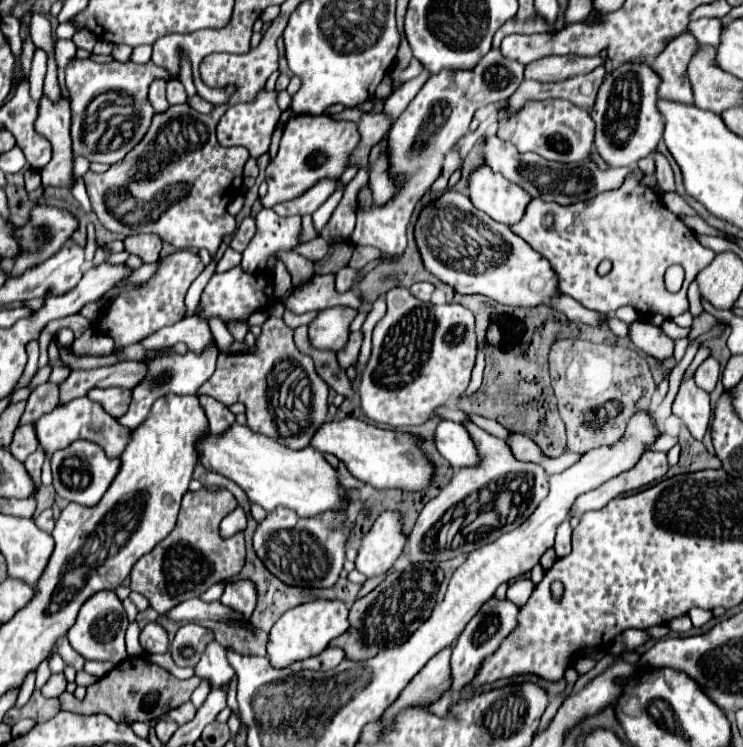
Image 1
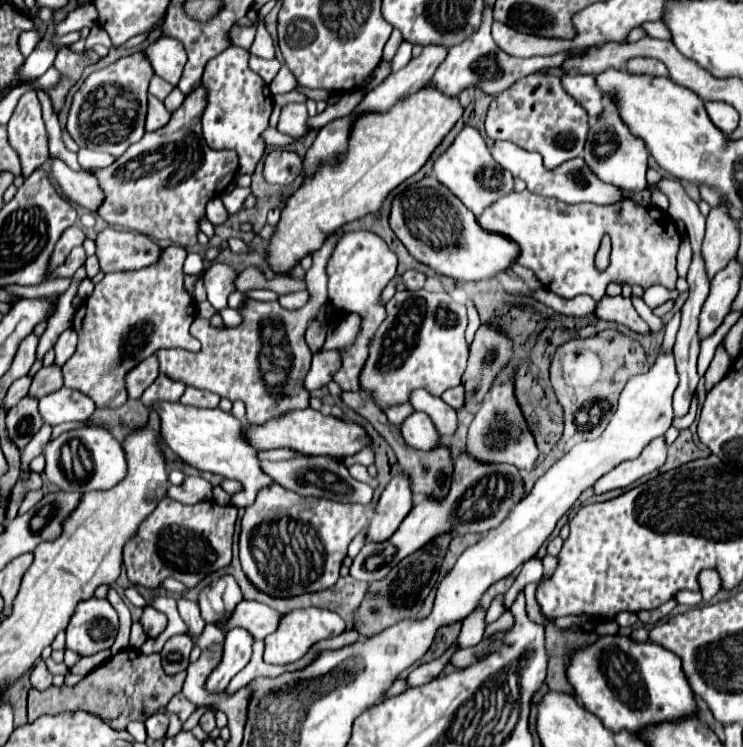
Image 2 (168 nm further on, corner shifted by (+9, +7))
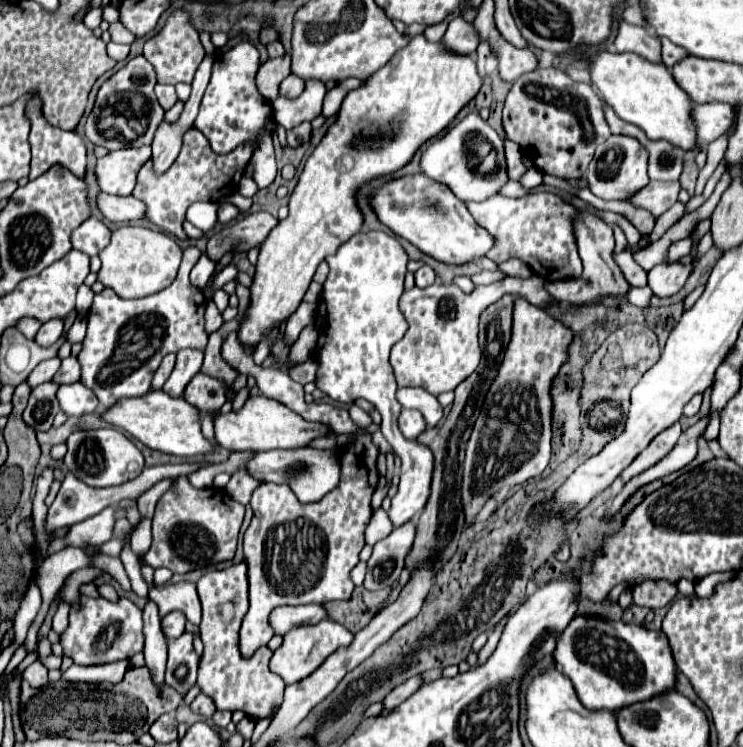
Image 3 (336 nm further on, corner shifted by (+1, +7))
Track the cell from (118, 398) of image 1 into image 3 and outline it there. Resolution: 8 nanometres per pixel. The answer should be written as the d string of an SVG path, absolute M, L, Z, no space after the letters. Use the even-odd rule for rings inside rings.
M194 246L184 250L182 264L172 286L134 300L120 298L114 290L104 288L94 296L94 304L88 314L88 332L84 348L78 354L82 366L82 378L100 400L100 408L110 408L120 398L136 398L150 390L152 376L160 366L162 358L182 348L204 350L204 308L206 298L200 288L192 286L190 270L198 262L202 252Z

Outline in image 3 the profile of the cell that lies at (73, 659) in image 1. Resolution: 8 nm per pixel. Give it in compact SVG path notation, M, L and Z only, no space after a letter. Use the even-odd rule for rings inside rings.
M62 602L62 604L58 606L58 610L56 610L56 614L54 614L54 620L52 620L52 628L54 628L56 634L62 634L64 628L68 626L68 610L70 610L70 606L68 606L66 602Z

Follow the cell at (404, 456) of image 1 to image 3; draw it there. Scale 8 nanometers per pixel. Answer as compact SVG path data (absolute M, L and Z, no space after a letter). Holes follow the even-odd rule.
M250 396L240 410L230 410L226 414L214 414L214 442L230 452L238 450L274 450L274 448L304 448L316 436L324 436L330 430L320 424L304 422L298 414L292 414L286 406L272 402L264 396Z

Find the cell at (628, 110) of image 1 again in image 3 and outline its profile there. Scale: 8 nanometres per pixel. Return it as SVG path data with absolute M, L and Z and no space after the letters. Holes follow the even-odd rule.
M610 136L606 144L598 146L588 172L588 188L594 196L602 200L630 200L636 192L640 192L648 184L648 154L644 154L644 146L636 142L636 138L628 136Z

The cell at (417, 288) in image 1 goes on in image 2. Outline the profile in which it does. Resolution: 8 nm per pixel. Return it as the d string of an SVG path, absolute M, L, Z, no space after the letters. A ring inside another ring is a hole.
M408 270L402 274L402 282L404 282L406 290L422 290L424 280L426 280L426 276L422 272L416 272L416 270Z

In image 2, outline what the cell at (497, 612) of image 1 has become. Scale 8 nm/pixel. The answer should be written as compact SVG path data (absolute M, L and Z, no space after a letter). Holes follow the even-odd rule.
M454 642L454 644L450 646L450 650L444 652L442 656L438 656L436 660L426 662L426 664L420 664L416 670L412 670L410 676L408 676L408 686L410 686L410 688L412 688L412 686L422 686L422 684L428 684L430 680L438 678L438 674L444 670L444 666L450 664L450 658L452 658L454 652L458 652L458 642Z

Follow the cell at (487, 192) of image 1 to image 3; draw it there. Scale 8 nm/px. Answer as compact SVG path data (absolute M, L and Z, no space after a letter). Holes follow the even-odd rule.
M468 114L462 122L458 122L456 126L452 126L444 136L438 136L438 138L434 138L430 144L428 144L428 148L422 152L422 156L420 156L420 170L428 176L428 178L432 178L432 180L436 180L436 182L440 182L440 184L444 184L444 186L448 186L452 192L454 192L454 196L456 198L460 198L462 202L468 202L468 200L472 200L472 202L482 202L482 200L486 200L486 198L490 198L492 194L496 194L498 192L498 188L500 186L504 186L506 184L506 180L508 180L508 174L506 174L506 162L504 162L504 146L502 146L502 138L498 136L498 132L492 128L492 126L488 126L488 122L486 120L482 120L478 114ZM472 134L482 134L490 144L492 144L492 148L494 148L494 152L496 152L496 168L492 170L492 172L478 172L478 170L474 170L472 166L470 166L470 148L468 148L468 136L472 136Z

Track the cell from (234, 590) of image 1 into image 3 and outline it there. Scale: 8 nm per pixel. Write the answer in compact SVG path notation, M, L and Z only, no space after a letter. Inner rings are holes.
M246 560L232 564L224 570L206 572L198 582L198 596L202 602L202 622L200 638L204 642L202 664L198 670L198 686L208 694L218 710L244 710L250 718L260 720L272 716L272 706L282 702L284 682L270 672L268 662L272 650L256 650L250 658L240 656L238 648L238 630L240 622L248 610L248 564Z

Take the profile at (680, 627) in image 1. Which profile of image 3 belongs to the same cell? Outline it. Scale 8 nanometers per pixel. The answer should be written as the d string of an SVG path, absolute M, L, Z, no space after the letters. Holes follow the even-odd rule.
M644 580L632 588L632 594L634 594L634 602L638 606L656 610L656 608L666 606L678 594L678 588L676 588L676 584L672 584L668 580L658 580L658 582Z

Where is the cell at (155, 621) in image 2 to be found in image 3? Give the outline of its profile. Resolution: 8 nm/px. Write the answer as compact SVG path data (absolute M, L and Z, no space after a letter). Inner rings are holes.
M170 612L164 620L162 620L162 630L166 634L168 640L174 640L178 638L180 634L184 634L184 628L186 628L186 616L182 612Z

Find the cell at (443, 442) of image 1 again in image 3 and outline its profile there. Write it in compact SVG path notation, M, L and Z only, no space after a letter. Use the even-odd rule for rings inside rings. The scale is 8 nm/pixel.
M402 410L398 416L398 428L406 438L416 438L426 430L426 422L418 410Z

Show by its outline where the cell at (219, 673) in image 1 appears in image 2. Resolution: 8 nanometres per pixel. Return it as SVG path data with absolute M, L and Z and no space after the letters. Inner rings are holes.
M180 598L178 600L178 610L180 610L180 616L182 620L186 622L190 634L194 640L200 638L200 634L204 632L204 626L206 626L206 620L202 618L200 614L200 608L194 604L194 602L188 602L186 598Z

